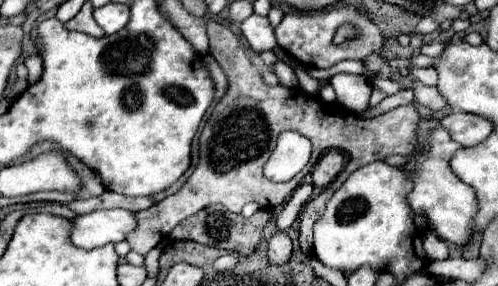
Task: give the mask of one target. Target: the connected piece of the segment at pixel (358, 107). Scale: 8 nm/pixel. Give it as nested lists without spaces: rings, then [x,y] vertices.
[[[337,74],[331,78],[331,84],[337,92],[337,102],[345,104],[351,112],[361,112],[369,108],[371,98],[371,84],[365,76],[359,74]]]

